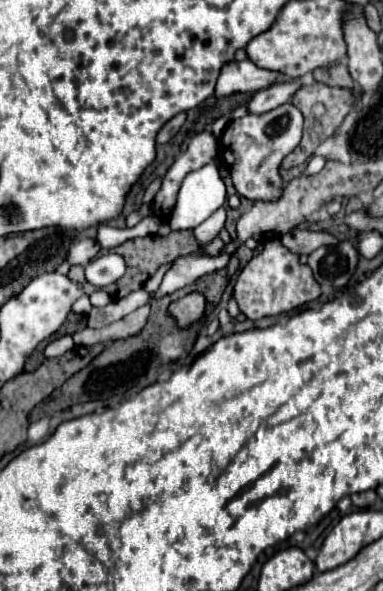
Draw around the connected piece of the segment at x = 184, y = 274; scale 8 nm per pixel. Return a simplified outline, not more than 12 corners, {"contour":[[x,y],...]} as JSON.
{"contour":[[186,254],[166,270],[156,298],[222,270],[232,254]]}

